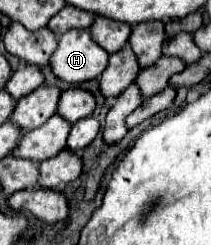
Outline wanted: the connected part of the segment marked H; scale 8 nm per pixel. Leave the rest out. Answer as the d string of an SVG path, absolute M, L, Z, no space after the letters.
M71 29L59 37L59 45L49 59L49 65L57 79L79 85L97 79L103 73L107 59L109 55L99 45L93 45L89 29Z

